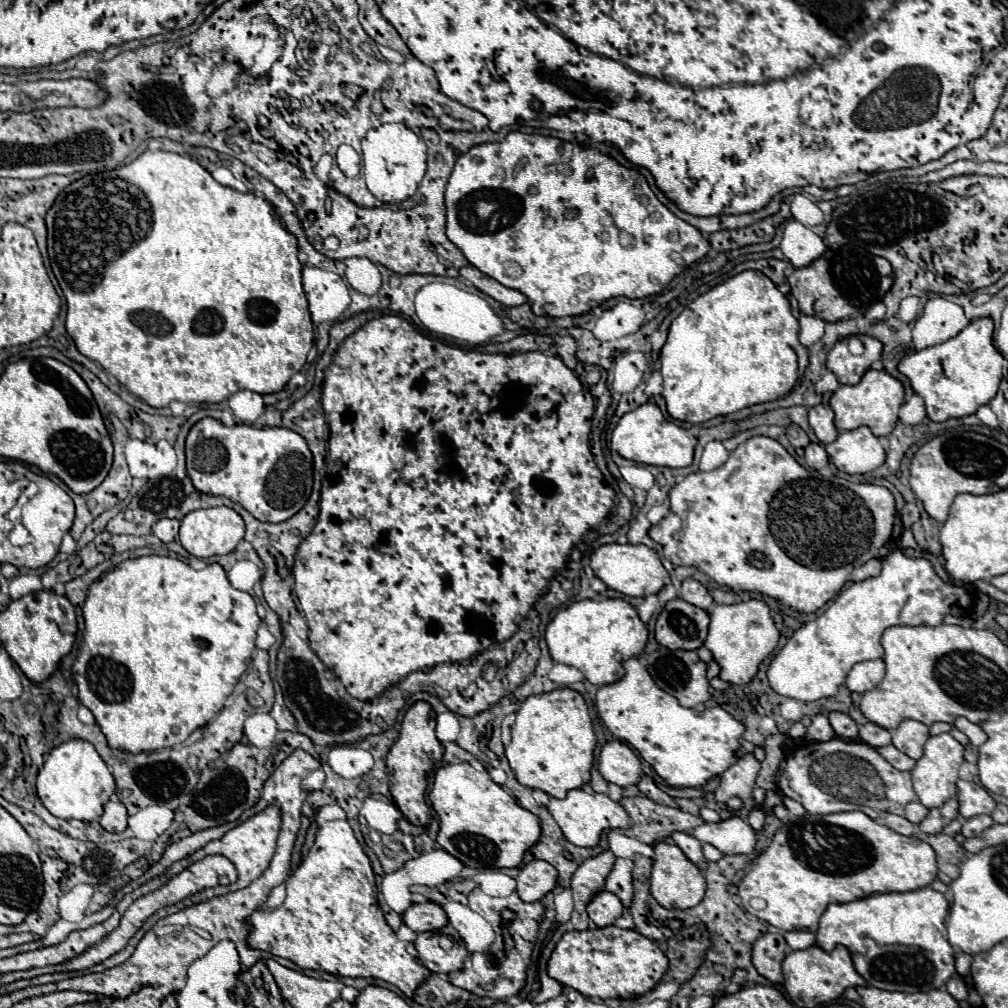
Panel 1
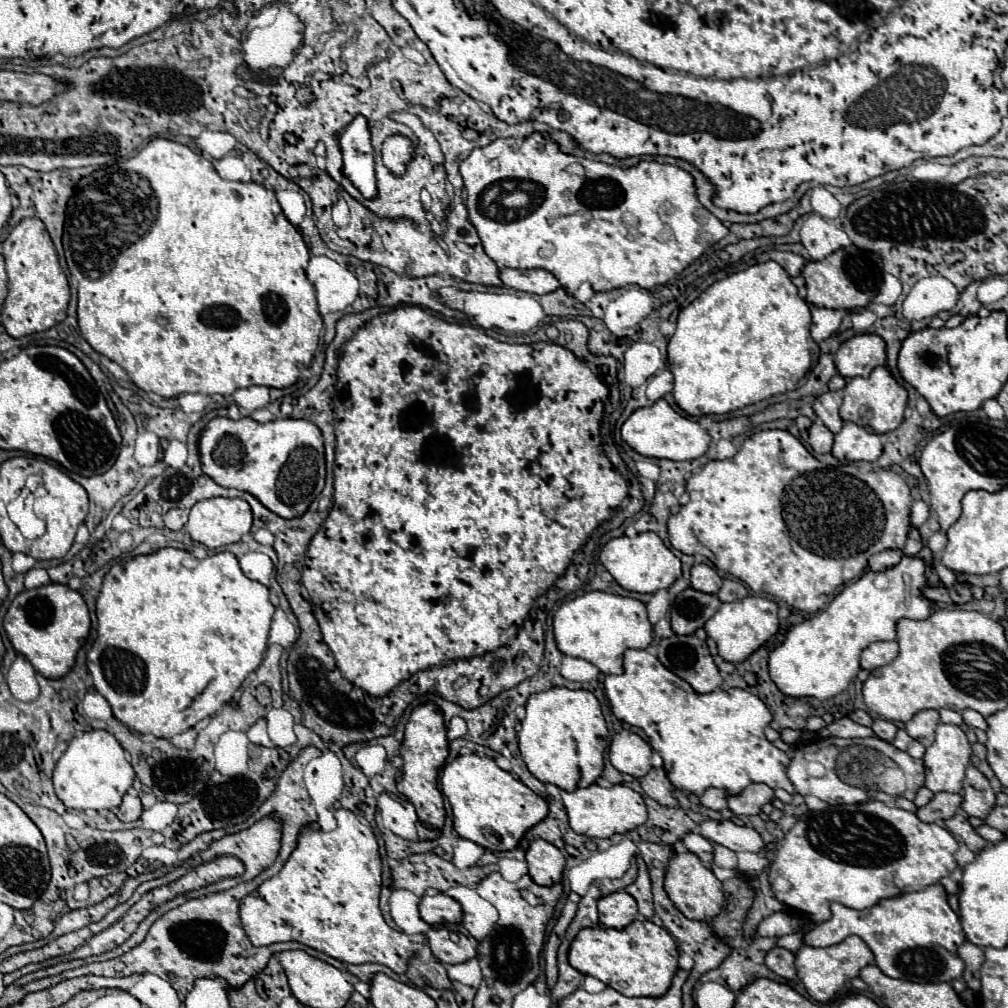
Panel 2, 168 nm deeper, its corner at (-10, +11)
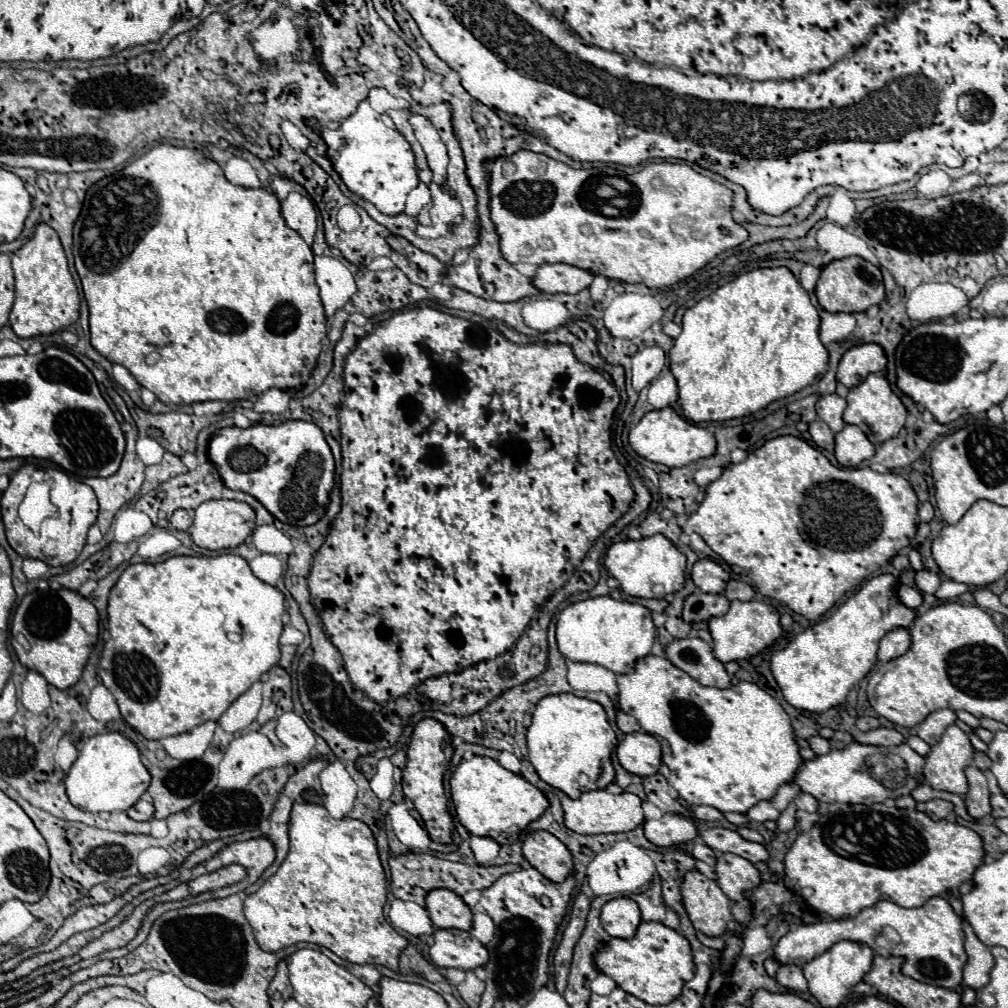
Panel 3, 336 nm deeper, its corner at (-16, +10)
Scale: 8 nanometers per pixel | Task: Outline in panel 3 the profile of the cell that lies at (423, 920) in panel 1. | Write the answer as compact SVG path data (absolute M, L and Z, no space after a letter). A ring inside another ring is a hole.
M432 889L426 895L426 909L432 923L440 929L462 929L470 931L472 911L460 899L460 895L448 889Z

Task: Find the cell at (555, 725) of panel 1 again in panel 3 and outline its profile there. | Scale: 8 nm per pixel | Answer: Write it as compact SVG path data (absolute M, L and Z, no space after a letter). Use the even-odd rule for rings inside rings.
M572 693L546 695L532 713L526 739L528 759L540 779L572 799L590 789L606 789L606 785L614 781L612 751L616 747L616 733L606 719L604 707L596 701Z

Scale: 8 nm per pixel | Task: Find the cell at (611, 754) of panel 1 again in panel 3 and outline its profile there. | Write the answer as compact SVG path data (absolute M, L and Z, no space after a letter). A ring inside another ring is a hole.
M644 731L626 735L624 741L618 745L616 755L618 755L620 765L628 773L640 775L640 777L648 777L648 775L658 773L658 767L662 763L660 743Z

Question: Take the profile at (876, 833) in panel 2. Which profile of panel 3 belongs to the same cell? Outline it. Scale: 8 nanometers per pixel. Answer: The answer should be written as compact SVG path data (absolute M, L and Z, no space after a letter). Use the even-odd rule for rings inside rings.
M838 805L834 813L820 815L820 821L806 833L800 833L784 857L786 887L799 893L806 903L830 915L830 919L852 919L862 909L876 901L894 901L900 907L920 907L934 895L944 895L948 889L958 889L982 863L984 849L980 837L958 823L946 819L932 821L920 811L872 805Z

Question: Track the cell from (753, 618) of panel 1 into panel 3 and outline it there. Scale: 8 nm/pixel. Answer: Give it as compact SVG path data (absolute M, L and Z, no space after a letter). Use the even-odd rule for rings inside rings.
M732 601L730 603L730 611L722 617L712 617L708 621L710 627L710 635L714 639L714 655L722 661L740 661L740 659L748 659L758 655L762 649L766 649L768 645L772 645L780 633L780 613L764 601Z

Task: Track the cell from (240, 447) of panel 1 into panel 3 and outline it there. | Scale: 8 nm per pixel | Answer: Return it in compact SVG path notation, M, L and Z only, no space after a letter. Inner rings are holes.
M282 421L278 425L254 423L246 429L224 427L212 435L208 457L228 489L250 493L282 523L312 525L322 517L330 501L334 457L316 423Z

